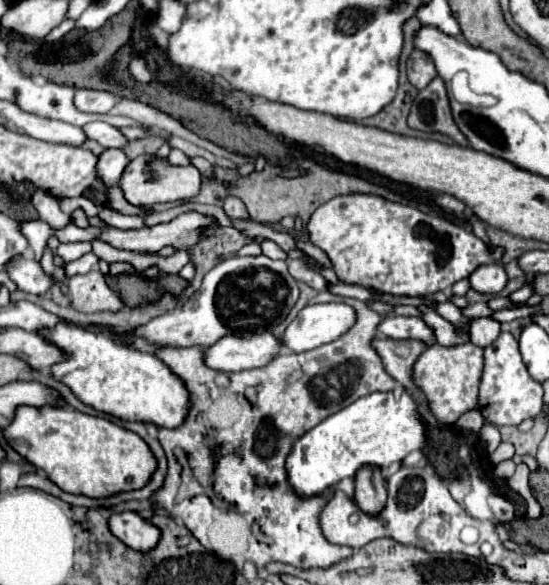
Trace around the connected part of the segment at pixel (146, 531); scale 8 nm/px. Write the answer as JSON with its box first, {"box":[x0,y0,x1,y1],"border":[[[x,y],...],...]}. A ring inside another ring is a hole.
{"box":[107,512,161,550],"border":[[[137,512],[111,514],[107,524],[111,534],[133,550],[149,550],[149,546],[155,546],[157,538],[161,536],[157,534],[157,528],[149,526],[149,522]]]}

